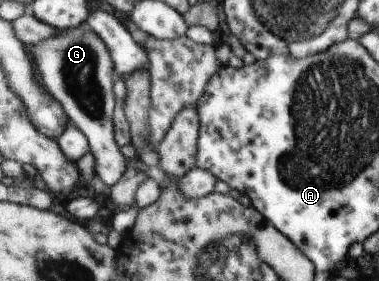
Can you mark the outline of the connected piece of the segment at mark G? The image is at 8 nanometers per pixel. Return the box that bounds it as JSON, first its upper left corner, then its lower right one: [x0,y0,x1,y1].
[30,25,128,191]

